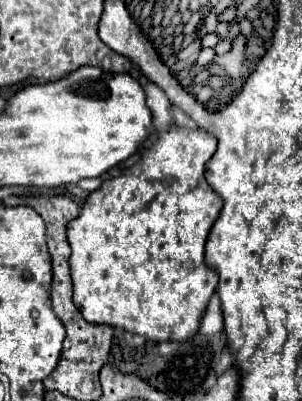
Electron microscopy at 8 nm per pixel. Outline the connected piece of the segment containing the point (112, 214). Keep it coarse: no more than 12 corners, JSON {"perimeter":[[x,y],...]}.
{"perimeter":[[170,127],[68,225],[88,323],[188,339],[216,137]]}

